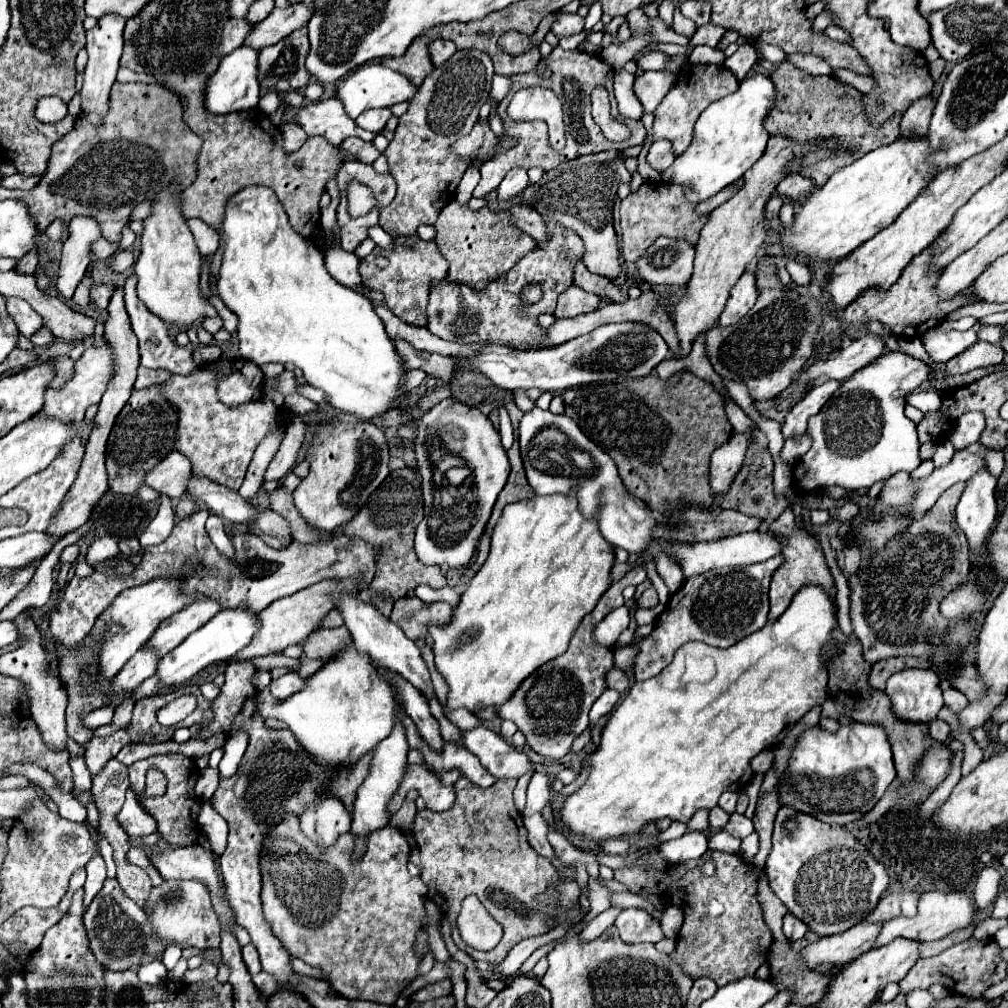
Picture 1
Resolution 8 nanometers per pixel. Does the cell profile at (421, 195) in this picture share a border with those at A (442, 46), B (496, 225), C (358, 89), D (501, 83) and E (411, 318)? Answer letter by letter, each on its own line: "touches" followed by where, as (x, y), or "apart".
A: touches (447, 60)
B: touches (441, 210)
C: touches (415, 94)
D: touches (490, 86)
E: touches (405, 235)

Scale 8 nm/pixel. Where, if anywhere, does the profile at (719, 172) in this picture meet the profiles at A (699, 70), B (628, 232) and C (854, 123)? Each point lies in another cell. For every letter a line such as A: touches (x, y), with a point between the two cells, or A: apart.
A: touches (701, 113)
B: touches (683, 188)
C: touches (772, 108)

